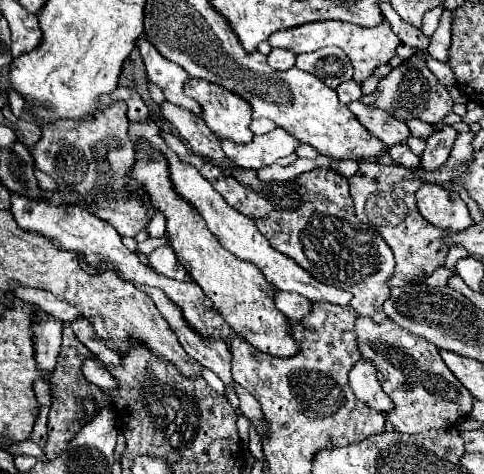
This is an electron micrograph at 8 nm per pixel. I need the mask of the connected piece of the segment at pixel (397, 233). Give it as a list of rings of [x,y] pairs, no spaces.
[[[371,160],[359,162],[359,170],[355,176],[349,178],[351,196],[355,204],[357,218],[369,222],[383,240],[391,246],[395,254],[395,272],[387,280],[389,286],[405,286],[405,284],[419,284],[431,276],[437,266],[443,266],[449,254],[447,242],[443,238],[455,234],[453,230],[439,230],[431,226],[425,218],[421,218],[415,206],[415,190],[421,186],[421,180],[413,178],[413,170],[403,166],[383,166],[373,164]]]

